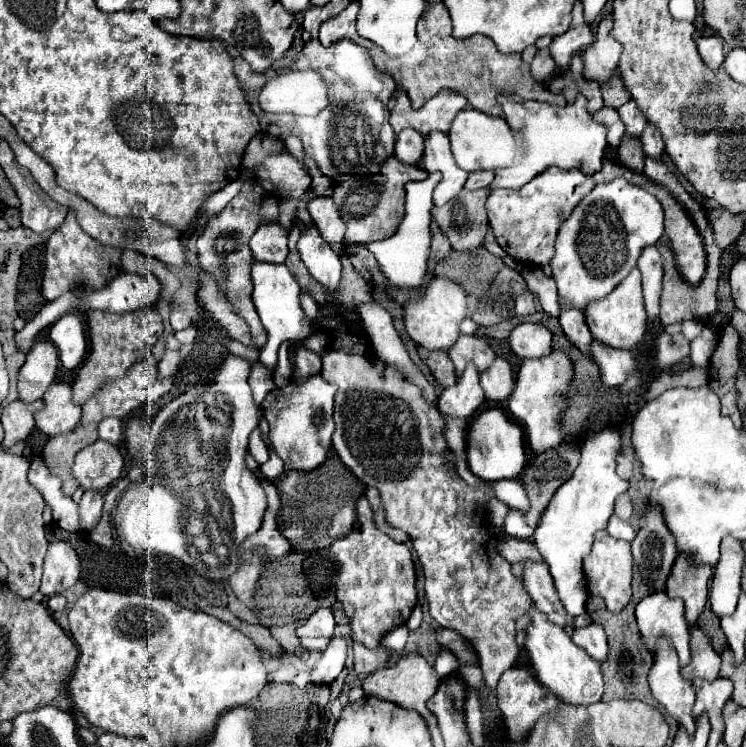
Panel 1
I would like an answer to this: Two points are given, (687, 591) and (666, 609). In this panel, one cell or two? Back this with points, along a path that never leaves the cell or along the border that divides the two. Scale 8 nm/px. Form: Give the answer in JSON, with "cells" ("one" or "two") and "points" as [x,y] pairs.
{"cells":"two","points":[[664,590],[666,592],[666,595],[669,596],[670,599],[682,600],[685,609],[686,625],[691,630]]}

